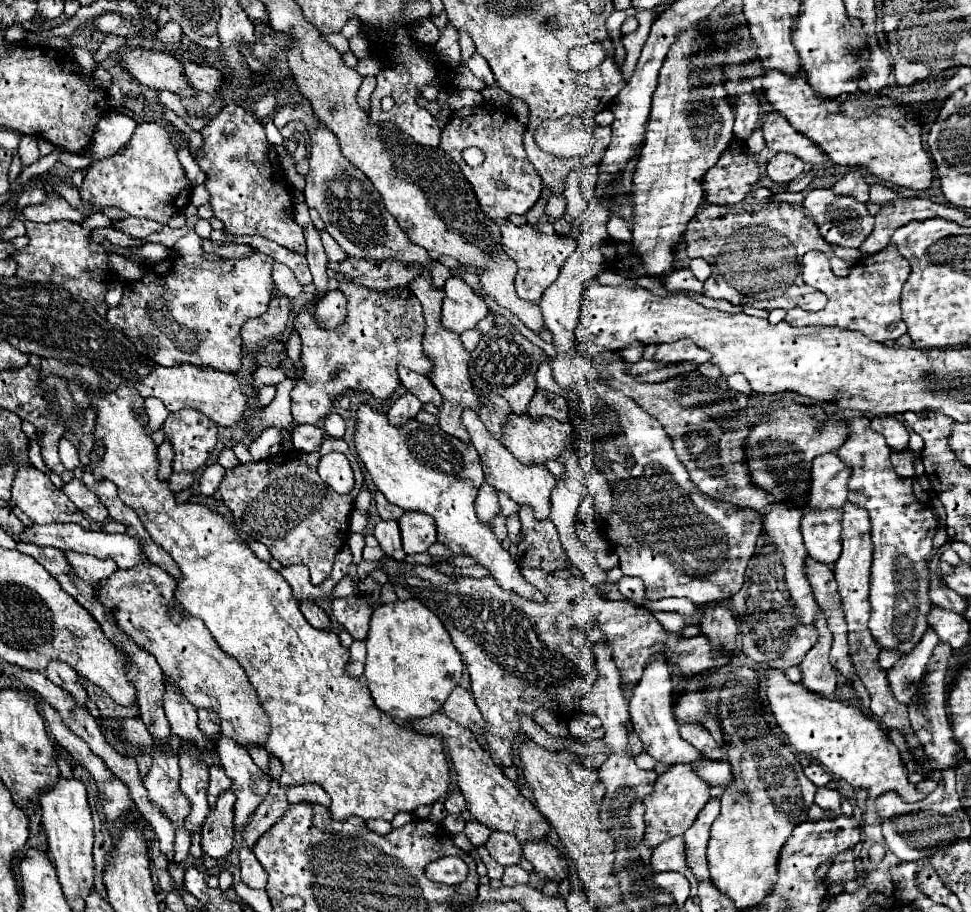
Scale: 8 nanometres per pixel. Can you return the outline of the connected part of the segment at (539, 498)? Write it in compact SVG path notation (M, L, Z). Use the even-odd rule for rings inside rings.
M465 408L461 414L461 422L469 432L471 444L477 448L477 452L481 456L485 482L489 482L495 490L503 490L505 494L509 494L509 498L513 498L517 504L533 506L535 518L549 518L549 510L551 510L549 494L555 488L553 474L545 466L525 466L523 462L515 460L515 456L497 438L493 438L493 434L489 434L489 430L485 430L485 424L477 418L475 410Z

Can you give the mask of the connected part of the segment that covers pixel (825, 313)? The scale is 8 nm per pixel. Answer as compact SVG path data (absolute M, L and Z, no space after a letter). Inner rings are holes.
M893 242L873 254L873 256L863 256L851 266L851 274L845 278L837 278L831 268L829 260L823 252L811 250L803 256L801 262L801 276L803 280L813 286L821 288L827 296L827 306L819 312L803 312L799 308L793 308L787 312L785 322L797 328L805 326L821 326L821 328L845 328L845 330L857 330L863 336L867 336L873 342L885 342L885 340L897 340L907 332L907 326L901 320L901 306L899 306L899 296L901 288L907 282L911 274L911 264L905 262L905 258L897 252L897 246ZM889 326L895 326L895 330L889 330Z

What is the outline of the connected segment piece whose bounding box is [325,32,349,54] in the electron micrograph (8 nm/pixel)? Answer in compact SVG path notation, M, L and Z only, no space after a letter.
M339 32L339 34L329 34L329 36L325 36L325 40L329 42L329 44L333 44L333 48L337 48L341 54L345 54L347 50L349 50L349 44L347 44L347 38Z

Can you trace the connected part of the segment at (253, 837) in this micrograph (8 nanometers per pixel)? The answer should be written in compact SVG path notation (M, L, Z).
M269 756L269 776L271 776L271 790L269 794L263 798L263 802L257 806L257 810L253 812L253 816L249 818L249 822L245 824L241 838L243 838L243 846L247 846L249 850L253 850L253 846L257 844L257 838L261 838L261 834L265 834L287 810L289 802L285 798L285 788L281 784L277 784L277 778L283 772L281 760Z

